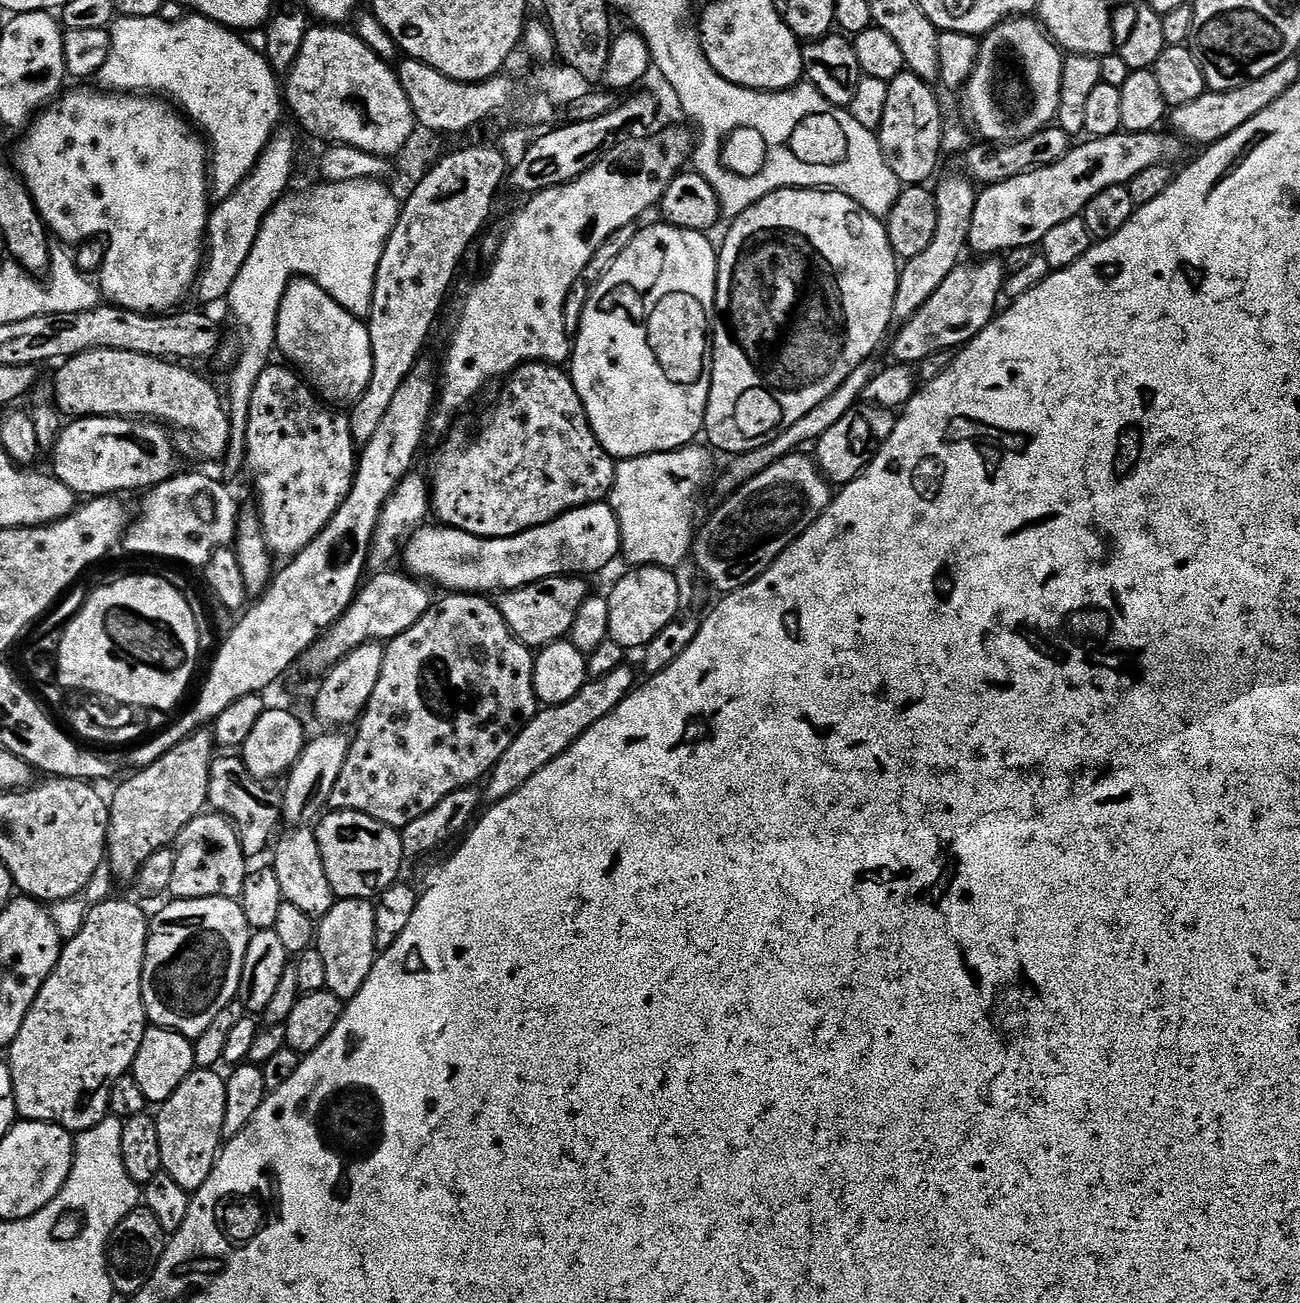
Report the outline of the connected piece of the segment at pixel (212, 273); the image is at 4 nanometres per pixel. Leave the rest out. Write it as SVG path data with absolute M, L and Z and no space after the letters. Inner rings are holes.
M287 122L277 125L248 175L236 185L231 195L221 199L218 202L220 204L217 207L215 205L209 213L205 235L206 255L202 261L201 274L194 285L194 293L196 292L198 299L212 304L215 300L223 301L227 297L243 262L254 246L261 222L289 189L287 186L296 156L297 129L294 126L293 128Z

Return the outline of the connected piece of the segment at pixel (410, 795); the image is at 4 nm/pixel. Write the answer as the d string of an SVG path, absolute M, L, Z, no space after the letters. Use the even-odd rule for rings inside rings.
M448 594L445 597L445 600L437 599L418 618L414 626L410 626L404 633L387 641L382 658L382 670L378 674L378 684L374 686L374 694L368 696L364 715L355 725L356 737L354 735L351 737L348 757L338 774L338 782L334 782L334 790L328 796L328 804L333 809L341 812L361 812L391 828L397 830L405 828L407 824L414 822L414 818L422 818L426 810L434 810L434 806L438 806L442 798L454 794L454 790L473 787L479 776L487 777L502 758L502 754L510 750L514 738L524 729L524 725L536 716L538 701L532 681L533 649L517 640L491 599L480 594Z

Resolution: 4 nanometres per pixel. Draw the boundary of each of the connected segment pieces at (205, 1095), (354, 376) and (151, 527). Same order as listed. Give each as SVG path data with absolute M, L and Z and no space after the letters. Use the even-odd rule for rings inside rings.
M196 1068L182 1082L182 1086L178 1086L178 1090L174 1090L174 1094L165 1104L159 1105L158 1111L155 1113L154 1119L158 1126L158 1150L162 1150L162 1169L168 1173L170 1178L174 1178L174 1182L178 1182L178 1186L182 1186L189 1192L194 1194L204 1185L206 1178L210 1178L213 1166L216 1165L216 1157L222 1148L222 1135L224 1133L224 1118L226 1116L226 1080L223 1075L219 1076L219 1071L210 1068Z
M295 277L290 280L279 306L276 326L277 351L282 352L295 369L298 369L307 383L316 389L325 403L336 406L352 404L359 400L373 373L373 354L367 325L336 303L328 293L309 278Z
M200 472L177 474L166 482L147 489L144 505L140 508L140 517L131 521L130 527L122 537L122 548L128 552L137 552L140 556L161 556L164 560L181 560L184 564L193 564L197 570L203 569L210 558L220 548L227 548L236 539L236 517L238 503L232 497L223 479L203 476Z

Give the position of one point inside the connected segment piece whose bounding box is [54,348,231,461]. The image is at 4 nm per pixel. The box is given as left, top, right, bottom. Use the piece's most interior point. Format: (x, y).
(102, 382)

